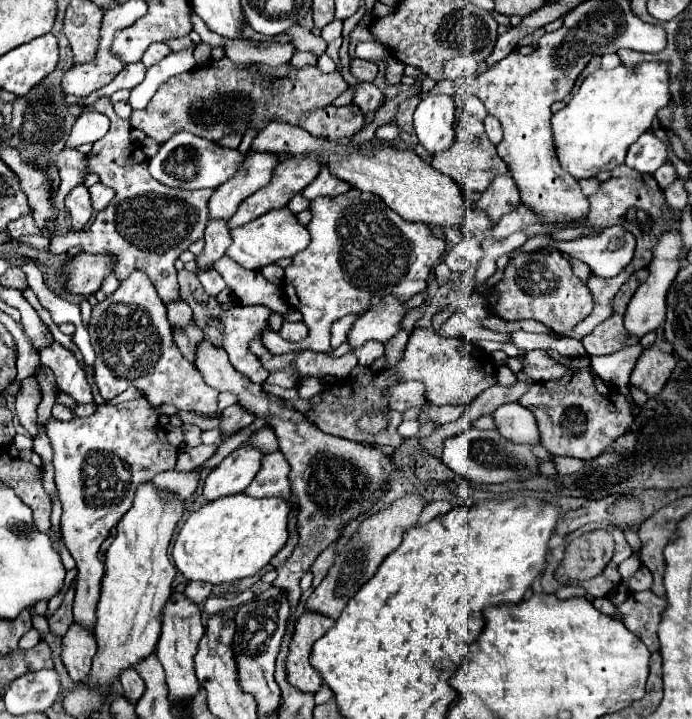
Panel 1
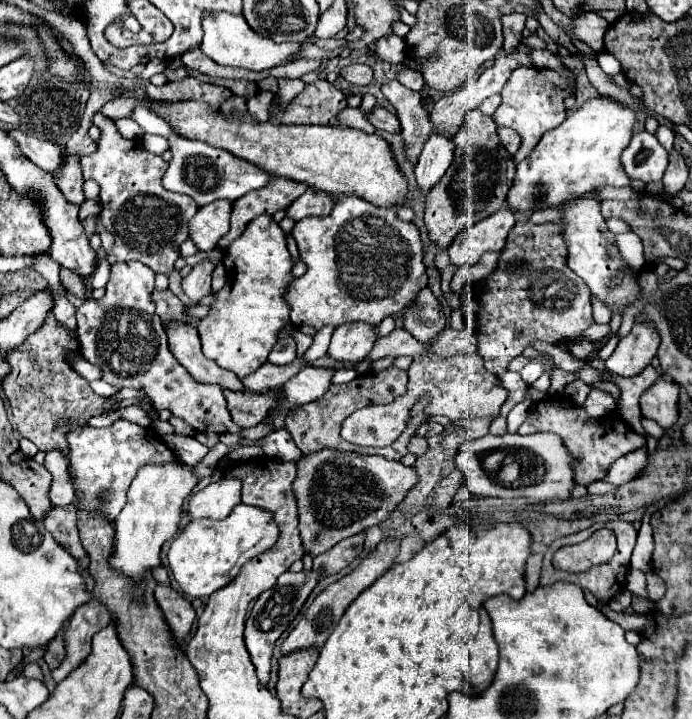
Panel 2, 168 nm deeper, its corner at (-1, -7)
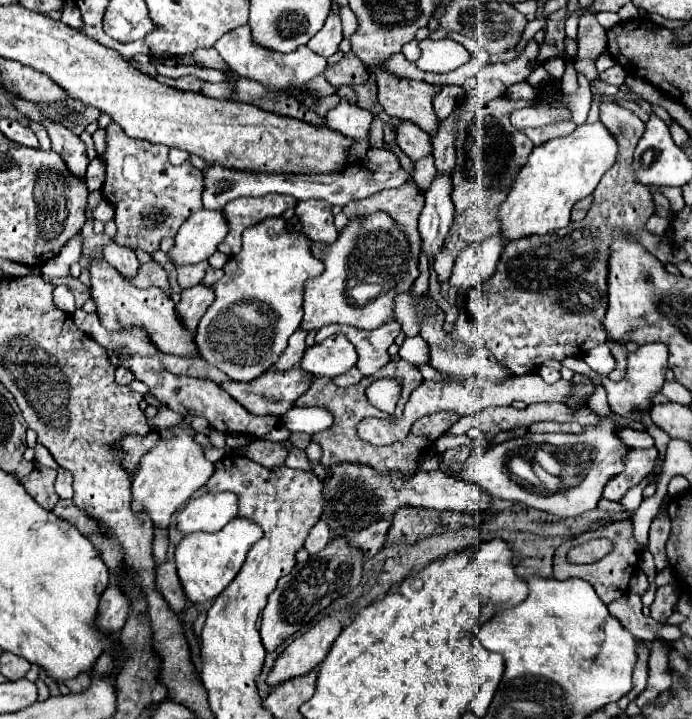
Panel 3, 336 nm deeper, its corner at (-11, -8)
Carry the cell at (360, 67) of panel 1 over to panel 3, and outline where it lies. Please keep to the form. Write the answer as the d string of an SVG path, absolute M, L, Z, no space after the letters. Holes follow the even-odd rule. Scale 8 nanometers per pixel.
M350 52L348 56L344 54L344 58L330 66L326 70L326 80L336 88L336 86L358 86L358 84L366 84L370 78L368 68L364 68L364 64Z

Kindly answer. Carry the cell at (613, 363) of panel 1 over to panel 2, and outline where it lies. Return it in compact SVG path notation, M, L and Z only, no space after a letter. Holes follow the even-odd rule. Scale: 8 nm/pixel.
M642 447L642 449L634 451L632 455L626 455L624 461L616 461L614 467L610 467L610 471L606 475L606 481L614 483L614 485L630 483L642 475L642 471L646 469L646 463L648 463L646 447Z

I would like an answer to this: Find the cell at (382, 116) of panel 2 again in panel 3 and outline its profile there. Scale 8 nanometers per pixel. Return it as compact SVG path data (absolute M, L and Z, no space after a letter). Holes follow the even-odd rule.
M404 120L400 124L396 142L402 148L402 152L406 152L412 160L418 160L418 158L422 158L422 156L426 156L426 154L432 152L432 142L430 142L428 134L420 132L420 128L416 128L408 120Z

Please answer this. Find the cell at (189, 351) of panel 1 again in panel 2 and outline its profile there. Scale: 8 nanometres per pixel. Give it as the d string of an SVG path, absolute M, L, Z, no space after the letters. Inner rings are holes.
M170 289L166 291L152 291L152 303L156 305L156 313L160 315L160 319L166 323L166 319L186 319L186 323L196 325L198 319L186 317L184 315L184 305L174 297L174 293Z

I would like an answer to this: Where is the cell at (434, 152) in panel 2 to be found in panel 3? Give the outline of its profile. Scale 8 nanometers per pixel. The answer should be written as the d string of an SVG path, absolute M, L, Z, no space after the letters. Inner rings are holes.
M436 172L428 192L424 192L424 210L418 218L418 232L422 236L422 250L432 256L444 244L444 238L454 220L454 204L450 200L452 178L450 174Z

